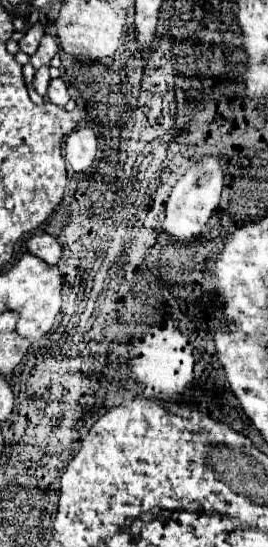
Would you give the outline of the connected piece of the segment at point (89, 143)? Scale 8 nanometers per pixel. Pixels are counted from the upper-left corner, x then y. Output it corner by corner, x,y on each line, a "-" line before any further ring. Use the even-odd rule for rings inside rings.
77,128
65,140
65,158
75,172
85,172
97,156
97,136
91,128

